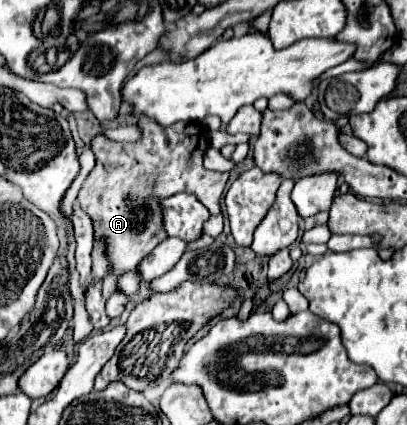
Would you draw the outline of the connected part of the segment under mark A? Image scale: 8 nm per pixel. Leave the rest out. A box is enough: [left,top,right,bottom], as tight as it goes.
[78,118,228,332]

